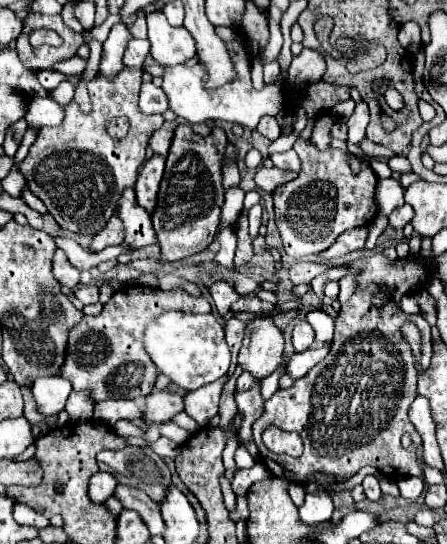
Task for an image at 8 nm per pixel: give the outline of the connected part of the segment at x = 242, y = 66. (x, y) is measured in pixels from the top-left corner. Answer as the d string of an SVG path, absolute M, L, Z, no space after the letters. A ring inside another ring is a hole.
M240 31L236 33L236 39L232 43L228 43L228 51L232 55L232 63L234 63L234 69L238 73L238 77L232 83L218 87L218 89L206 89L204 87L206 71L200 67L200 63L196 63L192 67L186 67L186 65L166 67L162 89L168 95L170 109L178 117L186 119L188 123L204 123L206 119L212 119L212 121L230 121L230 123L238 123L238 125L248 127L248 129L256 129L260 117L276 115L282 109L282 99L284 99L282 87L278 87L274 83L264 87L262 91L256 91L252 87L248 37L244 33L240 33ZM182 87L186 87L188 91L182 91Z

